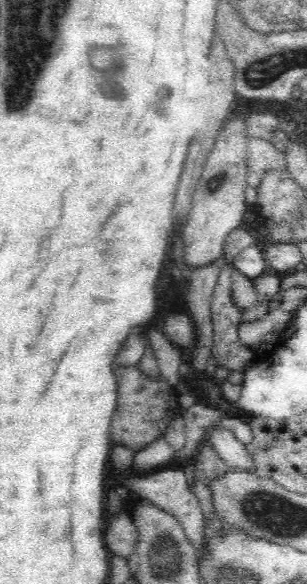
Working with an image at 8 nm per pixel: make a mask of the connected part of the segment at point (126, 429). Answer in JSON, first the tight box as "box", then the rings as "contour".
{"box":[111,366,183,452],"contour":[[[115,366],[115,380],[119,386],[117,394],[117,410],[111,422],[111,442],[131,448],[139,452],[141,448],[149,446],[153,440],[163,438],[169,422],[183,412],[179,406],[179,392],[165,380],[165,376],[145,376],[137,366],[121,368]]]}

